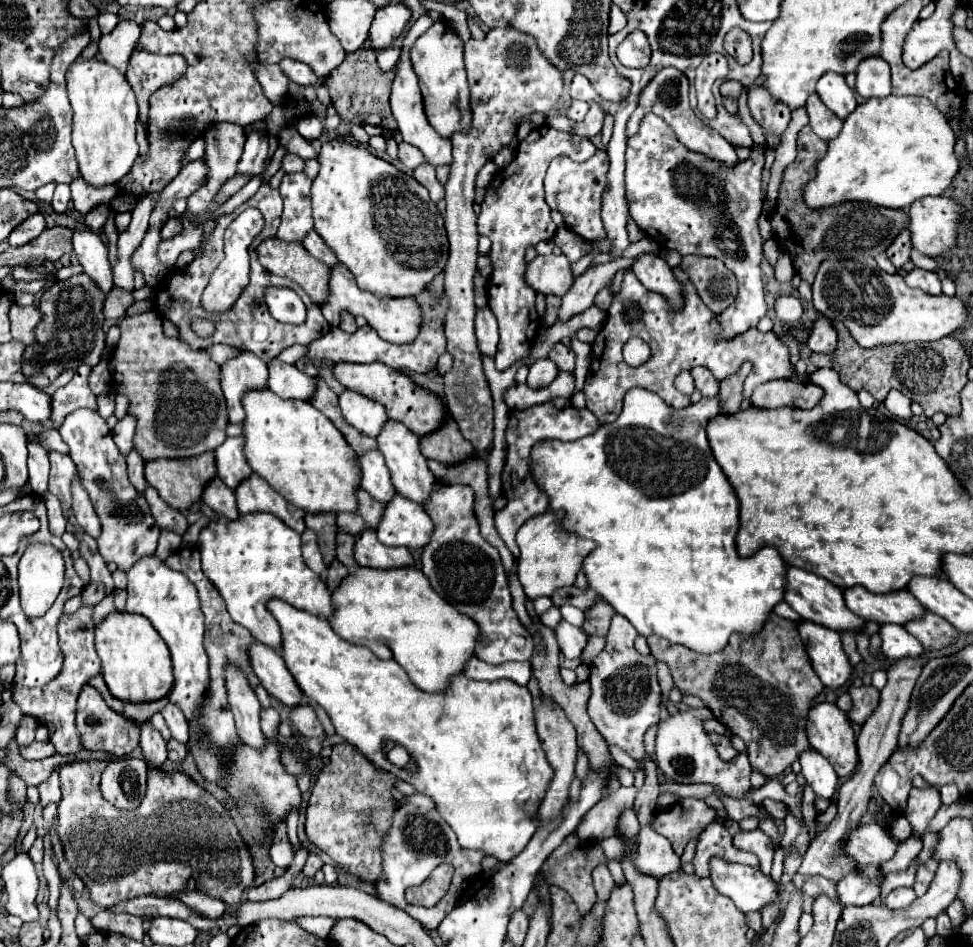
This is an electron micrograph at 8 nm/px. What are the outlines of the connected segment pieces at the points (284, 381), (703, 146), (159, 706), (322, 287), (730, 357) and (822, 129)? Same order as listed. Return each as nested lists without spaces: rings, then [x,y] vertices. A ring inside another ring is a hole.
[[[280,359],[268,361],[270,371],[270,391],[282,399],[302,399],[312,401],[316,393],[316,377],[308,377],[294,365],[282,363]]]
[[[664,67],[660,69],[660,73],[650,81],[650,85],[640,93],[640,103],[636,107],[636,111],[630,115],[628,119],[628,137],[632,137],[636,133],[636,127],[638,127],[638,121],[644,113],[654,113],[658,117],[662,117],[670,127],[672,131],[676,133],[676,139],[690,151],[694,153],[700,153],[712,161],[718,161],[718,163],[724,163],[724,165],[738,165],[738,157],[736,157],[736,151],[734,147],[714,129],[710,129],[708,125],[704,125],[696,113],[692,111],[690,103],[688,103],[688,79],[682,71],[674,69],[674,67]]]
[[[106,695],[104,701],[108,703],[110,709],[118,711],[122,717],[128,717],[130,721],[134,721],[134,725],[144,725],[146,721],[150,721],[150,717],[158,711],[164,709],[164,705],[168,703],[168,697],[164,697],[164,701],[152,701],[150,705],[128,705],[126,701],[118,701],[112,695]]]
[[[266,239],[256,249],[262,267],[274,275],[282,275],[298,283],[314,301],[314,305],[324,305],[328,299],[330,269],[314,259],[304,245],[286,245],[286,241]]]
[[[678,267],[674,269],[674,275],[684,285],[684,309],[674,315],[668,311],[668,303],[664,297],[656,297],[656,293],[650,293],[632,271],[624,275],[620,293],[612,301],[608,309],[606,323],[602,331],[598,331],[596,341],[592,343],[592,357],[590,357],[590,369],[584,381],[584,397],[586,397],[586,409],[590,409],[598,423],[612,423],[618,419],[618,413],[622,411],[622,399],[628,389],[642,387],[656,395],[660,395],[666,405],[674,409],[684,409],[690,405],[690,399],[674,389],[674,379],[680,371],[688,371],[696,365],[704,365],[712,371],[716,381],[724,381],[726,377],[738,373],[740,365],[744,361],[754,363],[754,369],[744,381],[744,397],[750,397],[754,387],[758,387],[762,381],[770,379],[792,379],[794,377],[794,365],[790,363],[790,351],[788,345],[776,335],[776,333],[760,333],[756,327],[742,333],[742,337],[734,341],[718,341],[716,339],[716,323],[698,297],[696,289],[688,283],[686,273],[682,273]],[[630,337],[644,339],[652,355],[650,359],[640,367],[630,367],[622,359],[622,345]]]
[[[814,93],[814,97],[810,97],[806,109],[810,115],[810,127],[822,141],[828,143],[834,137],[838,137],[838,133],[842,129],[842,121],[838,121],[838,117],[834,117],[834,113],[830,113],[830,109],[826,109],[826,105],[822,105],[822,101],[816,93]]]

